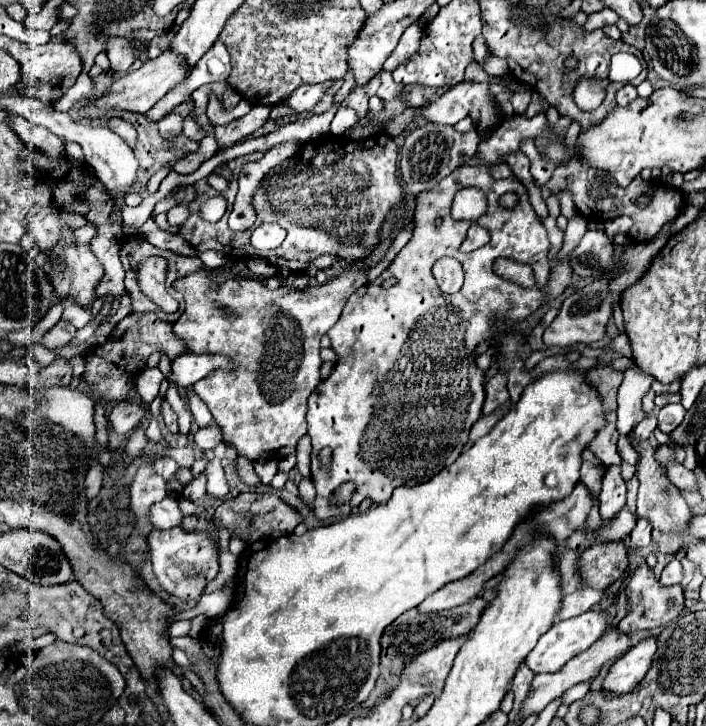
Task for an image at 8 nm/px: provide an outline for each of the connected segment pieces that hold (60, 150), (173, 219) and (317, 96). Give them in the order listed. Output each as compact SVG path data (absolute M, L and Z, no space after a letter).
M12 116L12 128L24 138L24 142L30 146L30 148L36 148L36 150L42 150L42 152L48 152L48 156L64 156L64 146L62 146L62 140L48 132L46 128L42 126L36 126L32 122L28 122L26 118L22 116Z
M182 204L182 206L174 206L174 208L170 208L168 210L168 222L170 224L184 224L186 222L186 218L190 216L190 210L188 210L188 206L186 204Z
M328 80L328 82L322 82L322 84L314 84L314 86L300 86L284 104L297 112L309 111L322 100L326 90L332 88L332 86L334 86L334 80Z

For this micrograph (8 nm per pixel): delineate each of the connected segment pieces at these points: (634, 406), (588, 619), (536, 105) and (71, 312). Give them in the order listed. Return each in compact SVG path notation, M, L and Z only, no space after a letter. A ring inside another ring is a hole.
M630 364L624 372L624 382L618 390L618 432L628 436L632 428L648 418L648 414L642 410L642 398L650 390L650 384L654 382L652 376L644 374L638 366Z
M588 610L580 616L574 616L570 620L564 620L564 622L558 622L554 624L536 644L536 648L524 658L524 662L536 672L536 674L542 674L542 672L556 672L564 666L564 662L572 660L576 654L588 650L606 630L608 626L608 610Z
M532 94L532 102L530 102L530 106L528 106L528 110L524 112L526 116L536 116L538 112L546 112L548 110L548 102L546 102L546 98L542 98L540 94Z
M73 303L65 307L61 318L62 320L72 322L77 329L81 329L89 324L92 315L89 311L84 310L77 304ZM82 319L84 323L77 323L82 322Z

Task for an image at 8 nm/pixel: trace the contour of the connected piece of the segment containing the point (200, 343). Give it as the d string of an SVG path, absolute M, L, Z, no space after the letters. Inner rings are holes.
M204 268L188 276L178 278L172 286L184 296L184 312L174 322L174 334L186 344L192 354L220 354L236 362L236 370L216 370L192 386L192 392L208 406L214 420L222 428L224 442L252 462L256 458L284 458L294 452L300 436L306 434L306 400L320 384L320 338L336 324L350 294L366 284L364 268L348 268L336 274L332 280L320 286L308 286L304 290L282 286L276 290L266 288L260 280L240 278L226 268ZM228 276L226 280L220 278Z

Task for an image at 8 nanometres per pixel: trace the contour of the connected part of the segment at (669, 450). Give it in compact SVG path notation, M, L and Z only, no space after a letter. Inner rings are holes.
M658 446L656 448L656 462L666 470L666 466L668 466L668 462L670 460L676 460L676 456L674 456L674 448L672 446Z

